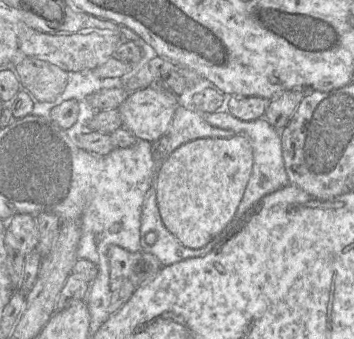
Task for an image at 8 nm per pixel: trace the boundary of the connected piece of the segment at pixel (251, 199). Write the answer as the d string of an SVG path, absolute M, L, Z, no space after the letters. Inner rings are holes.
M229 112L204 114L204 118L212 126L231 130L235 135L244 136L251 144L253 150L253 167L251 176L246 185L243 197L235 213L235 219L241 217L255 206L265 196L290 184L287 176L282 155L280 131L276 130L270 123L261 117L252 121L240 120Z

